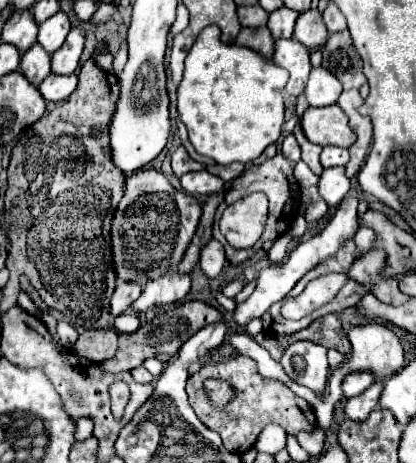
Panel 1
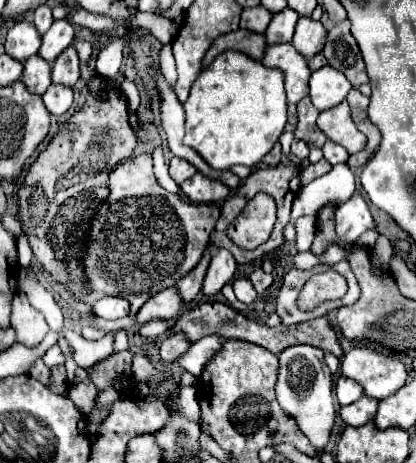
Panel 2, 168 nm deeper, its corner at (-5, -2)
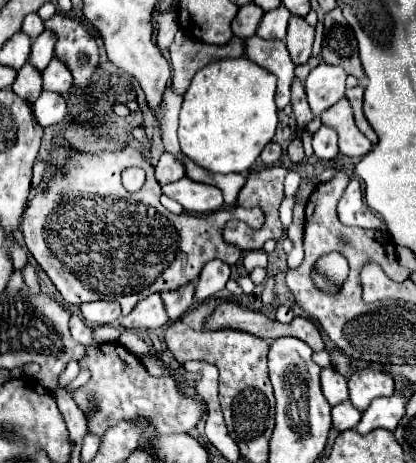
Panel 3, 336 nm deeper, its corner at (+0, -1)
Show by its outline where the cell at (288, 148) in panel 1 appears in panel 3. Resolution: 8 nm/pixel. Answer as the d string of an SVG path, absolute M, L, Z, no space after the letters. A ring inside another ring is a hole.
M295 137L295 139L289 143L289 147L287 147L287 155L289 155L289 159L291 159L293 163L301 163L301 161L305 159L303 145L301 145L301 139L299 139L299 137Z

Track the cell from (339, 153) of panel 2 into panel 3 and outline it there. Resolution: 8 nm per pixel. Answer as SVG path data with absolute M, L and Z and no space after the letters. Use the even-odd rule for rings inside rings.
M321 125L321 129L313 135L313 149L315 155L323 161L331 161L337 157L339 149L337 149L337 133L325 125Z

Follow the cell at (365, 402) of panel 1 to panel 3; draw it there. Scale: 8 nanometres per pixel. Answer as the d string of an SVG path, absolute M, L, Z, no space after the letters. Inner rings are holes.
M345 401L345 403L335 405L333 411L331 411L331 415L333 415L333 427L337 431L355 429L357 423L361 421L361 411L357 411L351 401Z

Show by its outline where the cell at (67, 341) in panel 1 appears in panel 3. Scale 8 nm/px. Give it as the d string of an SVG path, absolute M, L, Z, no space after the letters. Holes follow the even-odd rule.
M101 325L94 330L95 340L99 342L115 342L120 337L120 332L111 325Z

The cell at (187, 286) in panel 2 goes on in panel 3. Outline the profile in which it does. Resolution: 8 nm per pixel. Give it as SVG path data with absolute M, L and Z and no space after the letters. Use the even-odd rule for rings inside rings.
M187 283L187 285L179 287L179 289L163 291L161 293L163 303L165 303L165 309L167 309L167 315L169 315L169 321L181 319L183 313L187 313L187 309L193 303L193 289L195 289L195 285L193 283Z

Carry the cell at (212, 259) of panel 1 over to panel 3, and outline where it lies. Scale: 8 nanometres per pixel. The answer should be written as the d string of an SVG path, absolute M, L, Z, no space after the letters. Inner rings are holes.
M221 259L209 261L199 275L199 281L195 287L195 299L199 303L211 299L215 293L219 293L225 287L227 281L229 281L229 265Z

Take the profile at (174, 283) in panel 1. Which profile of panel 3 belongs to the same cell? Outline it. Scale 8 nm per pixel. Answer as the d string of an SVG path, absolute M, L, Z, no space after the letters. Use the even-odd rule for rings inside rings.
M159 293L149 295L147 299L139 301L135 309L121 319L125 329L157 329L167 323L167 311Z

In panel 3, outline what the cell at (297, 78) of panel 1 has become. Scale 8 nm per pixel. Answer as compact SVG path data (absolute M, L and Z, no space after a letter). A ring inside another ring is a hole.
M253 35L247 39L247 57L277 77L275 103L277 109L283 109L289 103L291 83L295 79L295 63L291 61L285 43L263 41L257 35Z

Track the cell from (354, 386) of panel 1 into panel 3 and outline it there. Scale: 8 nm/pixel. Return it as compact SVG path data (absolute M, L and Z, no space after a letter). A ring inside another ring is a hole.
M327 367L321 371L321 389L323 389L325 399L331 405L337 405L337 403L343 403L349 399L347 379L335 367Z

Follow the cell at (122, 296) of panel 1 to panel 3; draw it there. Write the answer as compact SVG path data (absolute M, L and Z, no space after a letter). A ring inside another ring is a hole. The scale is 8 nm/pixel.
M93 301L81 305L83 317L93 325L107 325L121 317L121 309L117 301Z

